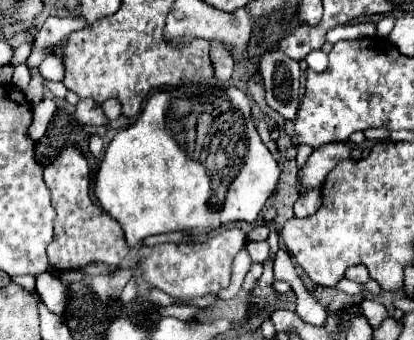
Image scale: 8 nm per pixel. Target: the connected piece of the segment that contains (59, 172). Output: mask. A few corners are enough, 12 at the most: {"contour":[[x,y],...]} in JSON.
{"contour":[[68,145],[44,167],[56,209],[52,269],[128,255],[120,223],[90,199]]}

